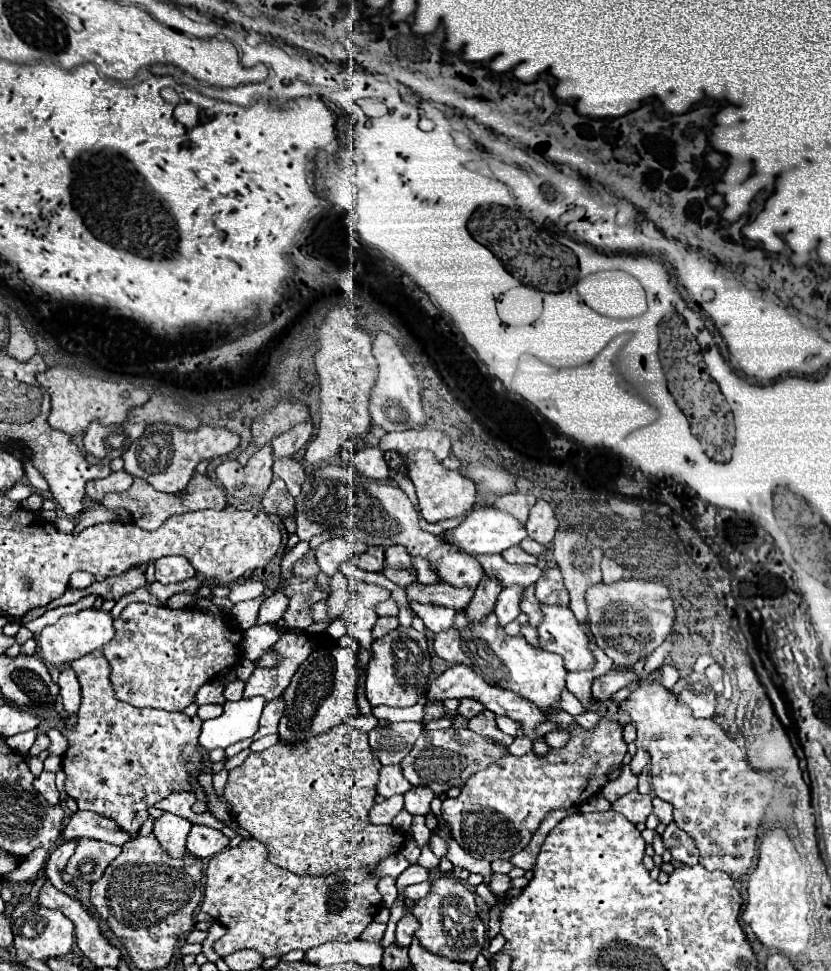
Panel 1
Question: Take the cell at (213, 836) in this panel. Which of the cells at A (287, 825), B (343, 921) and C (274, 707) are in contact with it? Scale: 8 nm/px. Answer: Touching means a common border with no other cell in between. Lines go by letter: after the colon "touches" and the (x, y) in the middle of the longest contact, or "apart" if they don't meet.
A: apart
B: touches (219, 852)
C: apart

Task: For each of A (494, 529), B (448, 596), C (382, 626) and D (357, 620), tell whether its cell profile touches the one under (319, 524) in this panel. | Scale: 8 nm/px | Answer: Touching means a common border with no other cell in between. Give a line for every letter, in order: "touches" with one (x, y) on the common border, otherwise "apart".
A: touches (457, 546)
B: touches (456, 585)
C: apart
D: apart

